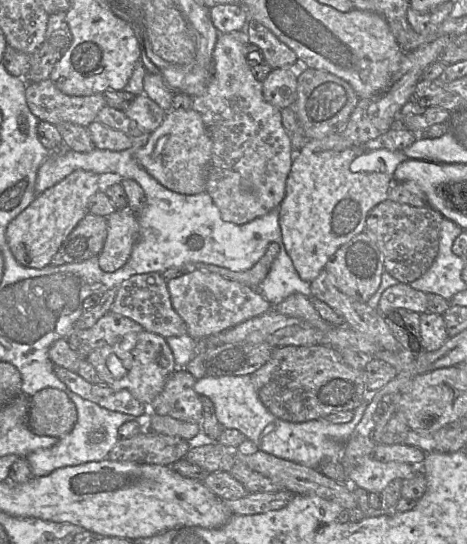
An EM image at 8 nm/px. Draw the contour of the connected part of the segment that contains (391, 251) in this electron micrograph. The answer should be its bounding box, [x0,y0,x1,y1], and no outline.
[366,199,442,284]

